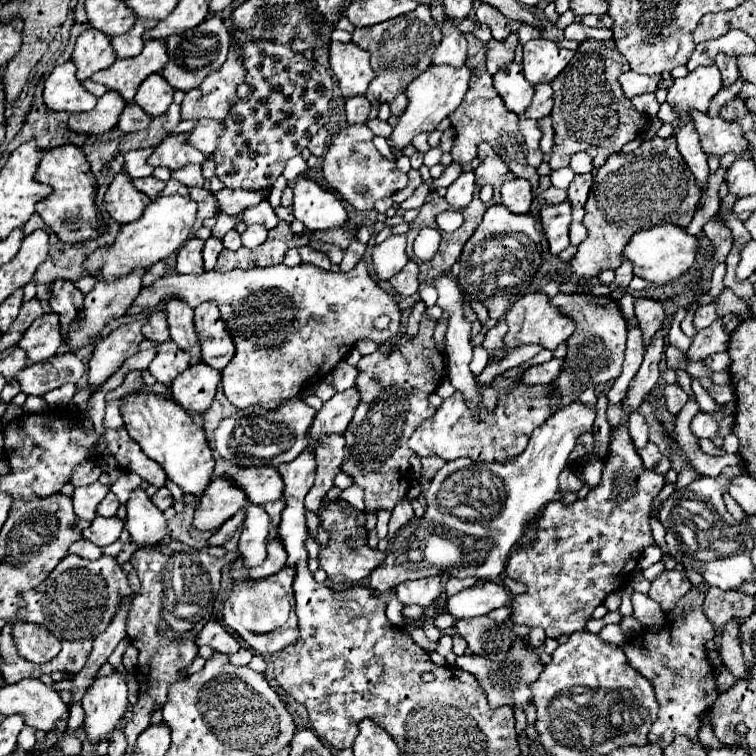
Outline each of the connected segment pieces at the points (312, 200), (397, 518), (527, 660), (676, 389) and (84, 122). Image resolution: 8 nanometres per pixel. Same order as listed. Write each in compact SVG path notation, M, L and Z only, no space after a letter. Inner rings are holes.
M300 176L294 186L294 216L308 230L330 230L346 222L346 210L336 194L324 190L308 176Z
M402 498L402 500L396 504L396 508L392 510L388 538L392 540L392 538L394 538L394 534L396 534L396 532L398 532L398 530L400 530L404 524L408 524L412 518L414 518L414 510L412 510L410 500L408 500L408 498Z
M518 636L506 658L502 662L494 662L494 660L488 660L488 658L482 658L482 656L476 656L476 654L470 654L470 656L458 656L456 658L456 666L462 668L462 670L468 670L470 674L474 674L474 678L478 680L480 688L484 690L486 698L488 698L488 704L492 710L498 710L502 706L510 706L510 708L526 708L530 702L532 702L532 692L530 692L530 682L536 682L536 678L542 674L544 670L544 664L538 656L538 650L528 646L526 642L526 636Z
M678 384L666 386L664 388L664 398L666 398L666 408L672 416L678 416L680 410L684 408L684 404L688 402L688 394Z
M106 92L102 98L98 98L98 104L92 112L70 114L68 128L78 134L104 134L116 126L124 106L126 102L120 98L120 94Z

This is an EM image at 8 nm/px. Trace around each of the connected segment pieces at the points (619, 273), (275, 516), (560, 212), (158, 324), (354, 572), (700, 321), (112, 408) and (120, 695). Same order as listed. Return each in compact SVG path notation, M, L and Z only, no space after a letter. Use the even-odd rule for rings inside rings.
M622 262L622 266L620 266L620 268L616 268L614 272L616 272L614 290L622 290L622 292L626 292L626 290L628 290L630 280L634 278L634 274L632 274L632 264L630 264L630 262Z
M282 500L266 502L266 504L264 504L264 510L266 510L268 516L270 516L270 534L268 534L268 542L270 542L270 540L276 538L276 534L278 534L278 524L280 524L280 514L282 514L282 510L284 510L284 502L282 502Z
M568 202L546 204L540 210L540 222L550 244L550 254L558 254L568 248L568 226L572 222L572 208Z
M154 312L148 318L148 322L142 326L142 334L144 334L144 338L148 338L152 342L166 342L170 338L168 324L166 324L166 314L164 312Z
M334 500L334 508L322 508L320 510L320 524L330 534L330 540L324 548L320 548L318 560L320 560L320 568L328 574L328 580L334 584L352 584L352 582L360 582L360 580L368 578L368 574L386 556L378 548L370 548L366 544L364 534L358 528L354 514L356 514L354 508L344 508L338 504L338 500Z
M714 304L698 306L696 312L694 312L694 326L696 326L696 330L704 330L704 328L708 328L716 318L718 318L718 316L716 316L716 306L714 306Z
M120 400L108 402L106 406L106 416L104 416L104 428L122 428L122 418L120 418Z
M114 670L110 676L102 676L102 678L96 678L94 684L86 690L84 698L82 698L82 708L84 708L84 732L86 736L90 738L92 744L96 744L100 738L108 736L120 722L120 718L124 716L124 712L128 710L128 686L126 686L126 680L124 680L124 674Z

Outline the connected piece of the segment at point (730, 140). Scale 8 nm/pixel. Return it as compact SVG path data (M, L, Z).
M692 112L692 122L696 126L696 132L700 136L700 144L704 154L708 156L724 156L728 152L744 154L748 152L748 140L744 138L744 132L738 122L724 122L720 116L710 118L708 114Z

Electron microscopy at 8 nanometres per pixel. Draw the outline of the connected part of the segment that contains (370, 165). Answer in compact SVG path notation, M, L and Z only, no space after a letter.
M354 124L340 130L330 148L322 158L322 170L326 182L356 210L372 210L374 202L394 192L402 190L408 184L408 176L398 170L396 162L384 158L372 144L372 130L366 124Z

